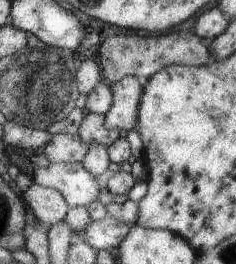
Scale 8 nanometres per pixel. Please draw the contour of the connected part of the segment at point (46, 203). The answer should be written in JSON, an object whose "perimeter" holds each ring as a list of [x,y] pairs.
{"perimeter":[[[35,183],[23,192],[23,201],[33,217],[43,223],[62,222],[68,214],[69,205],[62,192]]]}

